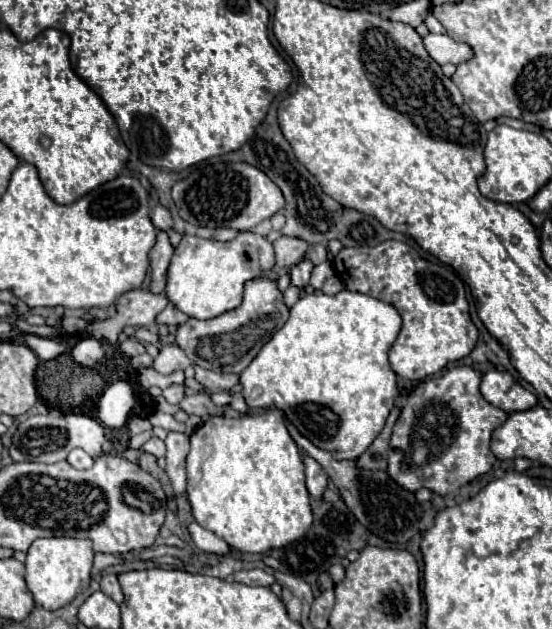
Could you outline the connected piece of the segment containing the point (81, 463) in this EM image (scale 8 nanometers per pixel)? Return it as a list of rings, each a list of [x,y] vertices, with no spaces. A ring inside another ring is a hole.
[[[72,449],[66,461],[68,461],[72,467],[76,467],[76,469],[88,469],[88,467],[92,467],[92,463],[94,463],[94,459],[92,459],[86,451],[80,451],[80,449]]]

